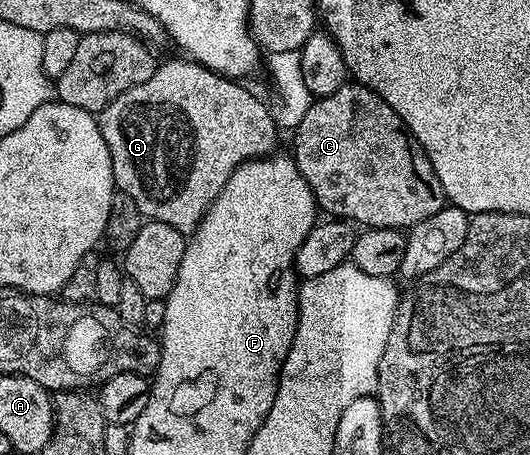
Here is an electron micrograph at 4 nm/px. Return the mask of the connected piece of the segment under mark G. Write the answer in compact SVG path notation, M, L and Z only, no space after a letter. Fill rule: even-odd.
M190 57L160 62L149 81L121 93L98 116L109 149L115 186L137 205L148 220L194 232L211 202L242 163L262 159L276 150L277 126L272 108L266 107L242 82L218 75Z

